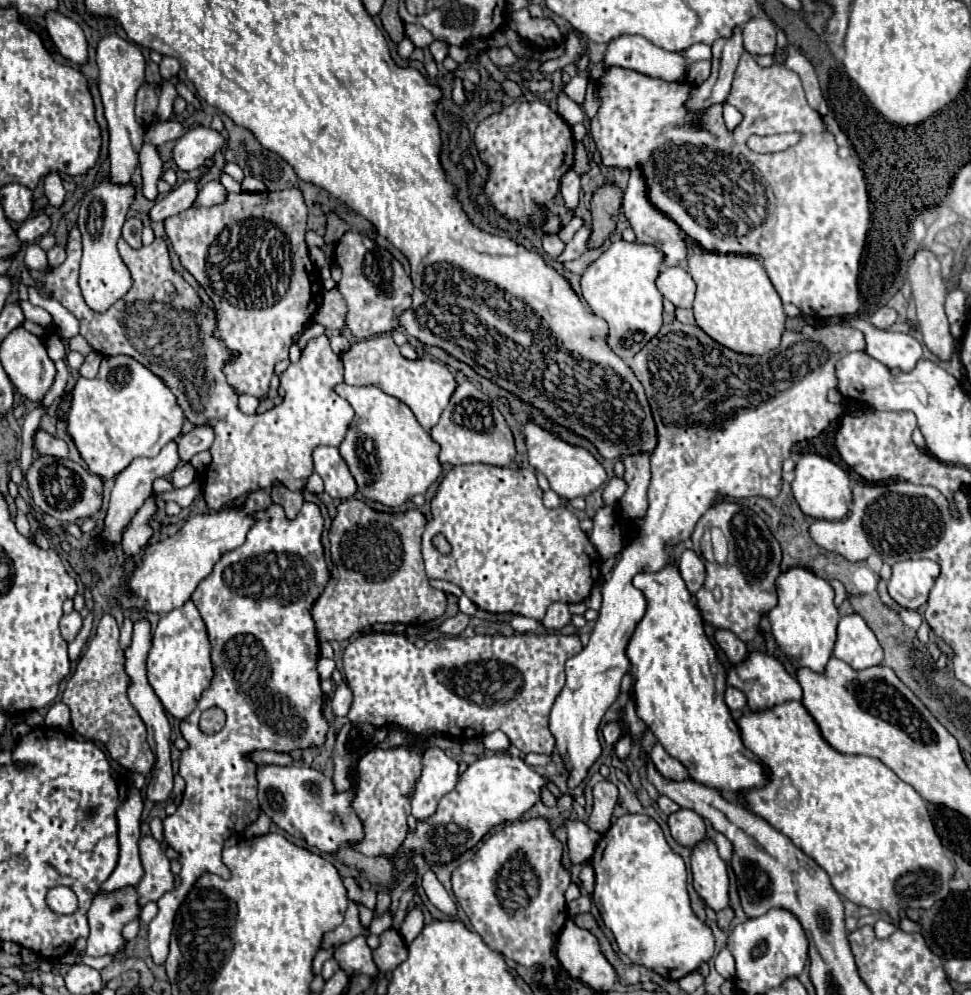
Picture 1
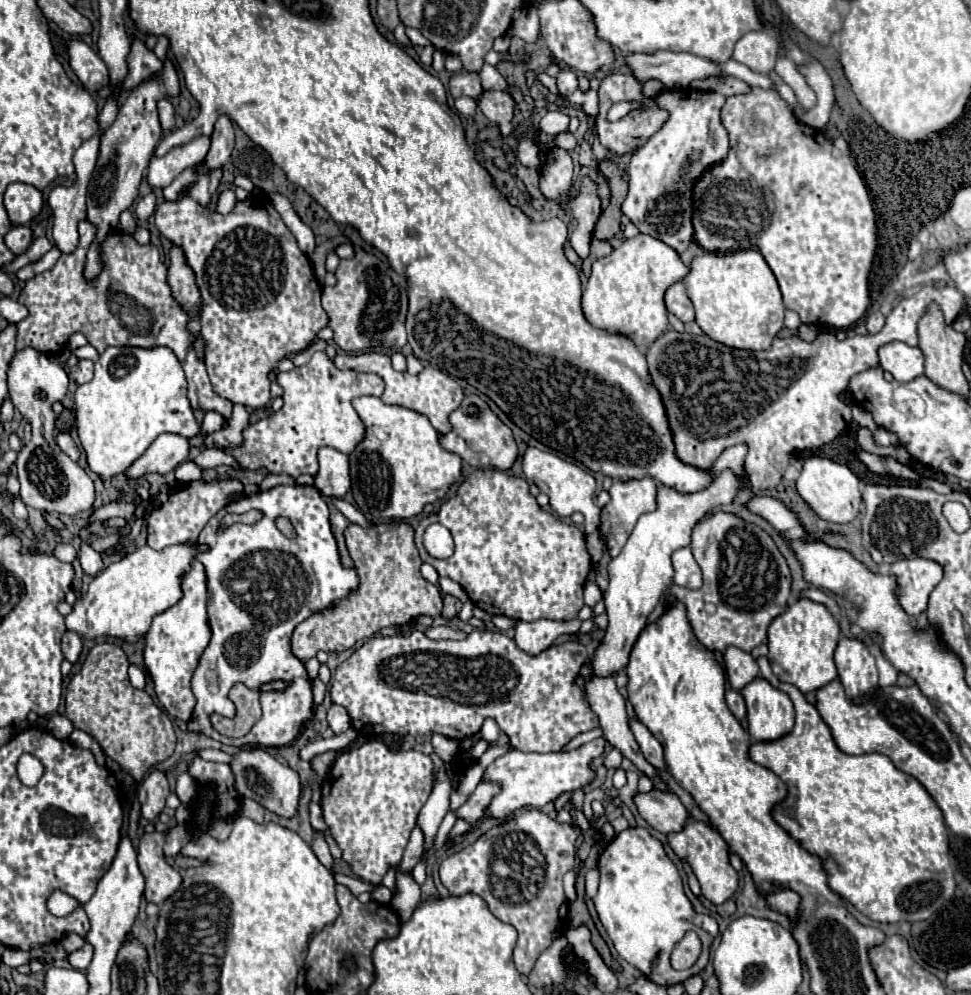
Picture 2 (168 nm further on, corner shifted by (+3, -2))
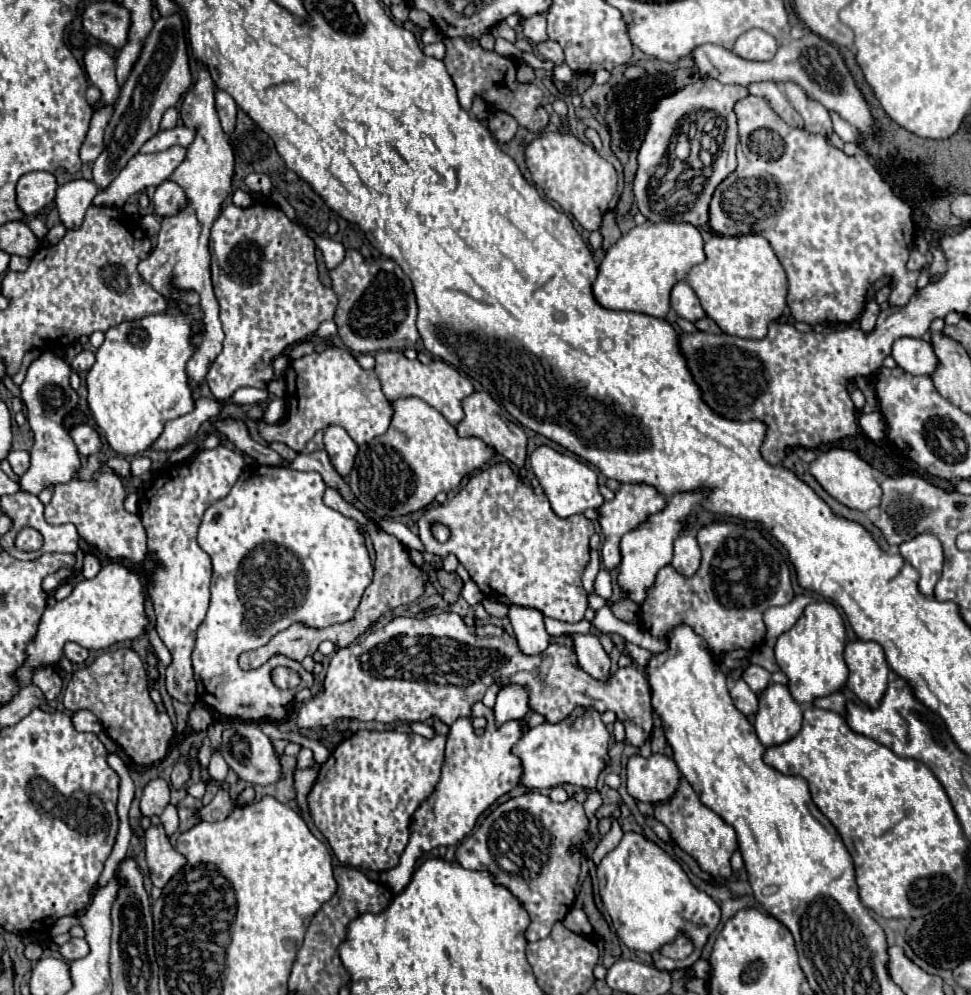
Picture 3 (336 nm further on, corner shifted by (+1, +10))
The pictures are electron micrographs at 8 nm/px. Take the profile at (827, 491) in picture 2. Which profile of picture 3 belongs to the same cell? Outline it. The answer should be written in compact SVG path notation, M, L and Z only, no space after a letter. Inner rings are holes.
M830 448L828 452L822 452L812 464L810 464L810 474L820 482L820 486L838 502L842 502L848 508L854 510L870 510L876 508L880 504L882 498L882 490L880 484L876 482L874 474L872 474L872 466L866 464L862 458L858 458L854 452L850 450L842 450L842 448Z

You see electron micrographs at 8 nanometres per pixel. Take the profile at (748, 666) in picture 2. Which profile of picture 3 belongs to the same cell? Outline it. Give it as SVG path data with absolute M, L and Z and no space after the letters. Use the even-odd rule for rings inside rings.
M750 666L746 672L744 672L744 682L756 692L756 694L762 694L768 684L770 684L770 672L766 672L764 668L760 666Z

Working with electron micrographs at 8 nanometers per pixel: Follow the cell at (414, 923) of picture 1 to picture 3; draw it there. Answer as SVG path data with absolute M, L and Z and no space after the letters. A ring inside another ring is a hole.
M482 702L472 706L472 714L458 718L450 726L450 736L446 744L446 758L442 766L442 778L436 790L418 806L412 814L410 840L400 858L400 864L392 870L380 874L380 880L390 886L394 894L402 892L416 868L416 862L422 854L430 852L434 846L454 846L466 834L472 832L478 816L496 802L502 794L510 792L522 778L520 758L512 754L514 744L524 736L524 720L510 720L502 726L496 726L494 710L486 708ZM484 716L488 720L484 736L476 736L472 730L472 718Z

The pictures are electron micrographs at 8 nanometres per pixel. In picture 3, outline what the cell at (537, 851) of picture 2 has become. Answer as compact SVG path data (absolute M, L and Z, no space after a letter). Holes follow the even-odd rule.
M530 790L518 798L510 798L508 802L500 804L496 810L492 810L482 824L468 836L456 850L456 862L470 870L488 870L494 874L498 884L504 884L526 908L530 914L530 926L526 930L526 940L536 942L540 938L546 938L554 926L554 922L564 920L568 910L574 902L574 890L580 876L580 856L582 852L570 854L572 844L582 844L582 840L588 834L588 818L584 814L584 808L574 798L568 798L566 802L552 802L548 796L544 796L538 790Z

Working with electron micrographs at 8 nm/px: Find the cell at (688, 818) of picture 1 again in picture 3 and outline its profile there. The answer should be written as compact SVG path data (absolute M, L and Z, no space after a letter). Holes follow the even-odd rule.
M664 754L644 758L630 756L626 764L628 794L640 802L666 802L680 782L680 770L674 760Z

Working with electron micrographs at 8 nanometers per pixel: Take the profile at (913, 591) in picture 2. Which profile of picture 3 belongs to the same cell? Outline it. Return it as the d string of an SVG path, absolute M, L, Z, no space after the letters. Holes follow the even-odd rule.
M918 534L910 542L900 544L900 554L920 572L920 592L932 598L944 564L940 540L934 534Z

